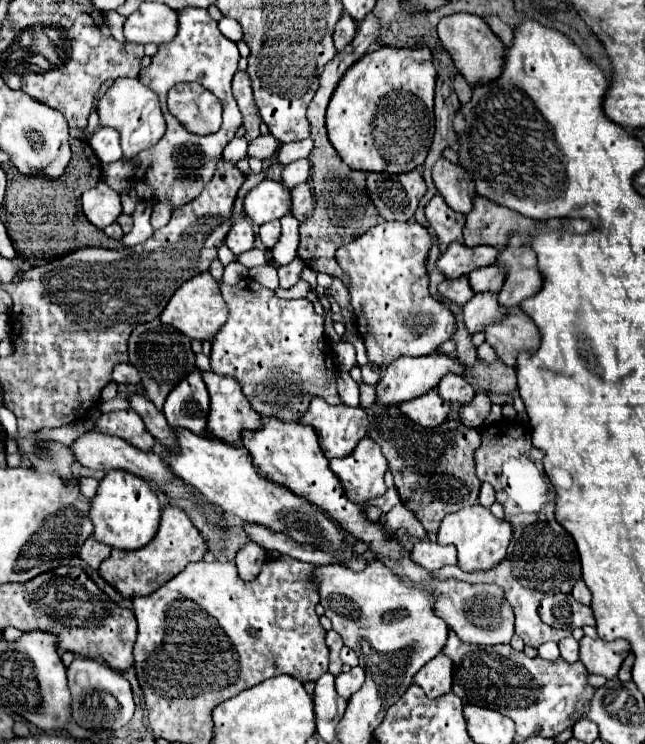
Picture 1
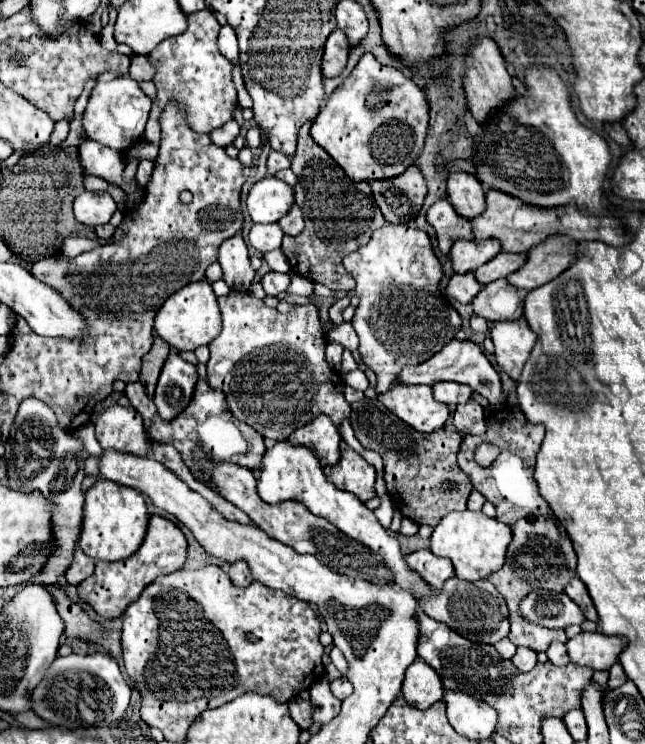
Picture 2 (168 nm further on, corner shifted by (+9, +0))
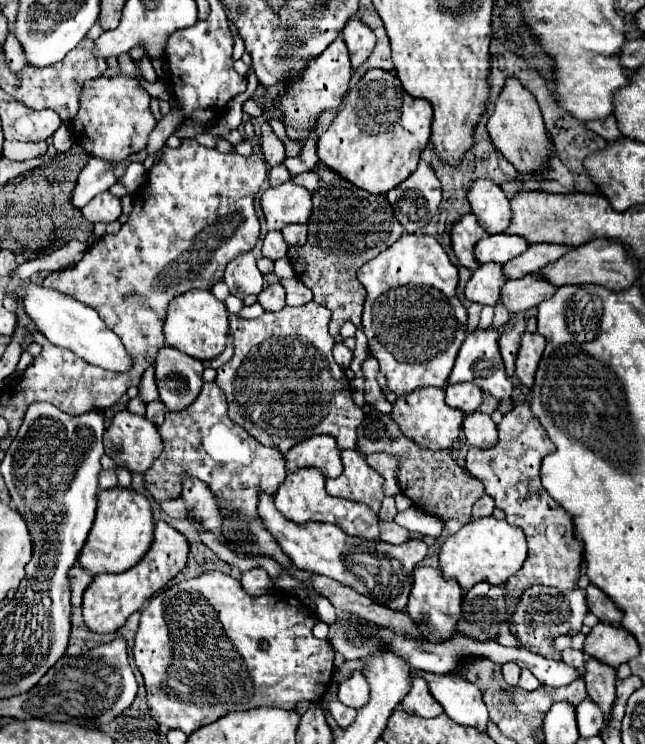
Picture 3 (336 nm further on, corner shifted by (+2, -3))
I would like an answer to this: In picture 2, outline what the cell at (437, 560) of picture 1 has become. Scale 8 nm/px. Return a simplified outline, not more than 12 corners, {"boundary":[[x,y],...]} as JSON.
{"boundary":[[430,550],[406,556],[406,564],[434,592],[454,576],[452,562]]}

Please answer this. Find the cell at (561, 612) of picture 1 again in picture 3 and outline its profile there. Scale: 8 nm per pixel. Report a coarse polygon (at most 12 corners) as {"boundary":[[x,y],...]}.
{"boundary":[[535,585],[515,605],[515,637],[549,657],[551,637],[579,633],[585,591]]}

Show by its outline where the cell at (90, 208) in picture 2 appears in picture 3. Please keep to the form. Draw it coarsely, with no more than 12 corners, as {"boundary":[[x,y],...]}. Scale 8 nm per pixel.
{"boundary":[[105,191],[81,209],[91,223],[111,223],[121,215],[119,197]]}

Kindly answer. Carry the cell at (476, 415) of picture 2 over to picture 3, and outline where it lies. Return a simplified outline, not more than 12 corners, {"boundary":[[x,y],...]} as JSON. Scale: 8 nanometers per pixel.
{"boundary":[[481,411],[465,415],[463,433],[473,447],[493,447],[497,425]]}

